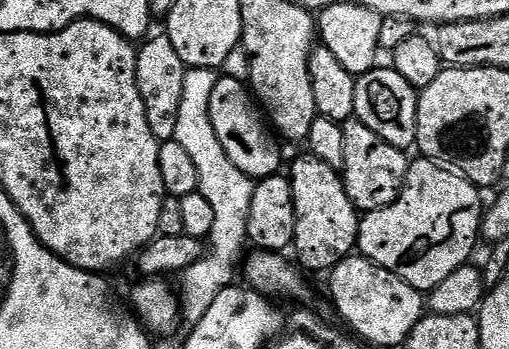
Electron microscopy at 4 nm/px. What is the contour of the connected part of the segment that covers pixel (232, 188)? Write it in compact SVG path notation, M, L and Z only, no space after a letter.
M188 69L182 83L182 104L178 106L178 131L174 140L182 143L183 149L190 154L190 160L198 170L198 192L206 195L210 207L218 211L247 211L250 199L254 197L256 181L230 163L226 151L222 151L222 143L218 143L218 135L214 135L214 123L210 123L210 94L214 92L214 83L218 83L220 76L214 69Z

